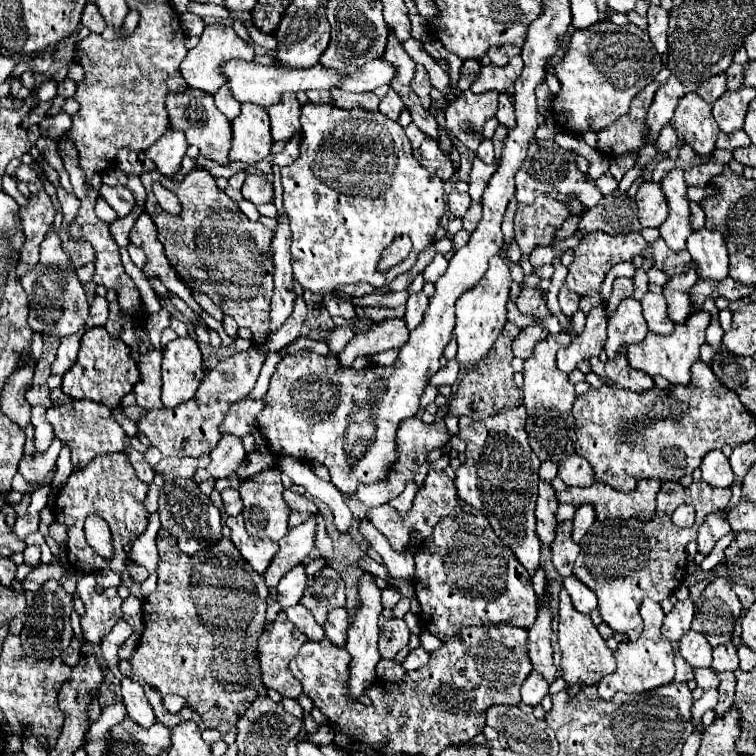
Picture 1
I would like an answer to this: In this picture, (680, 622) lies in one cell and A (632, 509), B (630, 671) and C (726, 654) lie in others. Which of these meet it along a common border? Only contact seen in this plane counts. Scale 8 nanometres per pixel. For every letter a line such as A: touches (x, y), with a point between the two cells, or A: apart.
A: apart
B: touches (662, 633)
C: apart

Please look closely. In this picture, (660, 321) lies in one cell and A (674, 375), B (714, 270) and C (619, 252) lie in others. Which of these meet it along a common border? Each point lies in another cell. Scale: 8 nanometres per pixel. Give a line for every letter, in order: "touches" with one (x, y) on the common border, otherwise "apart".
A: touches (661, 334)
B: apart
C: apart

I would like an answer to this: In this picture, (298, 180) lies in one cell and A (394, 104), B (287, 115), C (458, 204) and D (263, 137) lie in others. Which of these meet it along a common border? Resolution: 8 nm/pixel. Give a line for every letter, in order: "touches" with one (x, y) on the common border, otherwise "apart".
A: touches (387, 115)
B: touches (299, 119)
C: touches (446, 201)
D: apart

